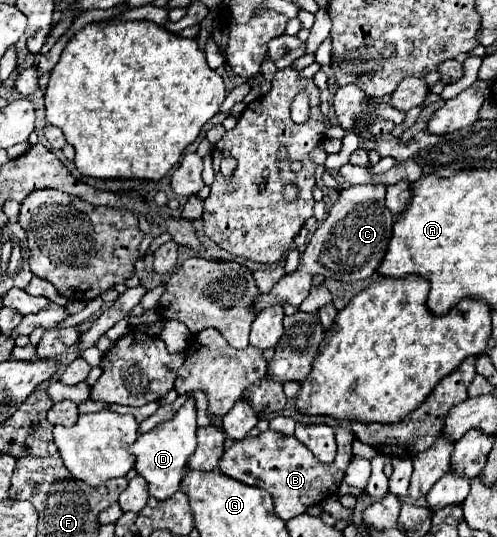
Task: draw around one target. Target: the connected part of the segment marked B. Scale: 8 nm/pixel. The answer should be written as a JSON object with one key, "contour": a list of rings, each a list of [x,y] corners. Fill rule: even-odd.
{"contour":[[[336,427],[336,443],[338,443],[338,455],[330,465],[324,465],[308,453],[308,447],[304,447],[296,437],[286,437],[276,431],[262,431],[258,437],[246,437],[244,441],[230,443],[220,457],[220,473],[252,487],[266,489],[276,507],[276,515],[284,521],[298,517],[306,513],[310,505],[318,505],[324,499],[332,497],[336,489],[340,487],[344,479],[344,471],[348,463],[352,461],[352,441],[354,435],[344,427]]]}

